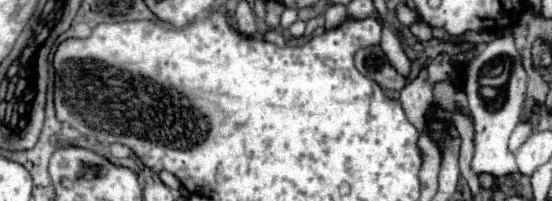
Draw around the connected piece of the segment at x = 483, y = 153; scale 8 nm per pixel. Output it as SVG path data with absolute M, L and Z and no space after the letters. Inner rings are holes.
M510 29L502 31L500 37L490 41L484 51L468 65L464 91L468 95L472 119L474 119L474 173L490 173L494 177L518 171L514 155L508 151L508 139L520 121L522 105L526 99L528 75L522 67L522 55L516 49L514 35Z

